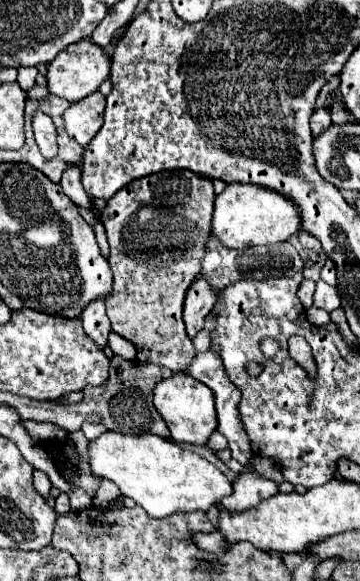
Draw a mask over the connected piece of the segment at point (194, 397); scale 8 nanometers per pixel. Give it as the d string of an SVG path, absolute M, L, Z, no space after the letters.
M173 373L169 379L163 379L153 393L153 403L161 417L165 419L171 439L175 443L191 443L191 445L205 445L213 431L217 429L217 411L213 393L201 381L187 377L185 373Z

